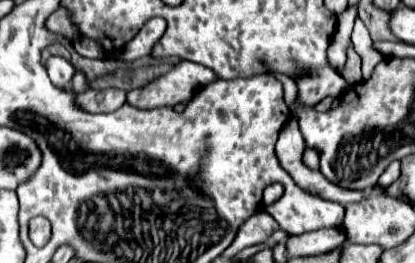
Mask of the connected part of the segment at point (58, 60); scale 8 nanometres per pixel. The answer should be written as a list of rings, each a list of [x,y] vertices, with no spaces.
[[[49,57],[47,61],[47,73],[51,77],[53,83],[57,83],[59,87],[69,87],[75,75],[75,67],[71,65],[71,61],[67,61],[65,57]]]

